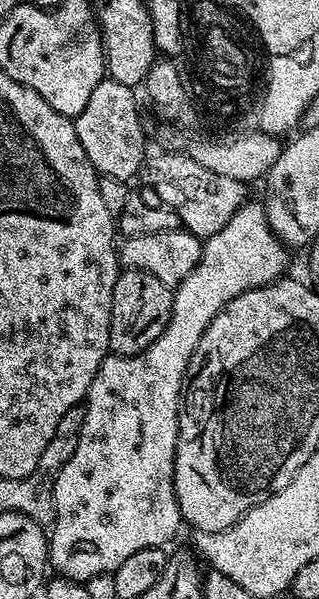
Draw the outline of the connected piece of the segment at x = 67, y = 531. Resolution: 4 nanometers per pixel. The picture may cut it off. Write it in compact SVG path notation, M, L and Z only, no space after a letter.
M247 201L231 217L231 221L227 221L227 225L223 225L223 229L219 229L219 233L215 233L211 238L204 240L201 256L195 265L195 269L191 269L191 273L187 273L185 280L177 284L173 292L171 317L167 321L167 329L163 329L163 333L159 333L157 340L151 345L147 345L147 349L143 349L138 355L114 355L110 353L105 356L105 359L99 365L99 373L95 373L95 381L91 381L89 391L85 394L83 400L85 420L81 426L81 431L77 434L75 453L71 453L71 461L67 461L67 465L63 465L63 469L59 469L59 477L55 481L55 517L51 524L51 530L48 532L48 566L53 571L54 569L57 570L54 572L60 578L84 581L96 575L113 573L117 567L123 564L123 561L127 560L127 557L132 556L141 549L151 549L152 547L164 548L166 546L165 542L180 527L183 527L181 510L177 504L175 485L173 484L173 462L175 461L175 445L177 444L177 412L182 401L183 384L187 378L189 358L195 353L195 349L199 345L199 337L203 337L207 325L211 325L213 318L232 299L239 297L239 293L247 293L256 287L275 283L286 274L285 266L289 263L288 254L290 252L287 250L286 245L280 239L277 239L275 233L269 228L262 204L257 201L255 203Z

